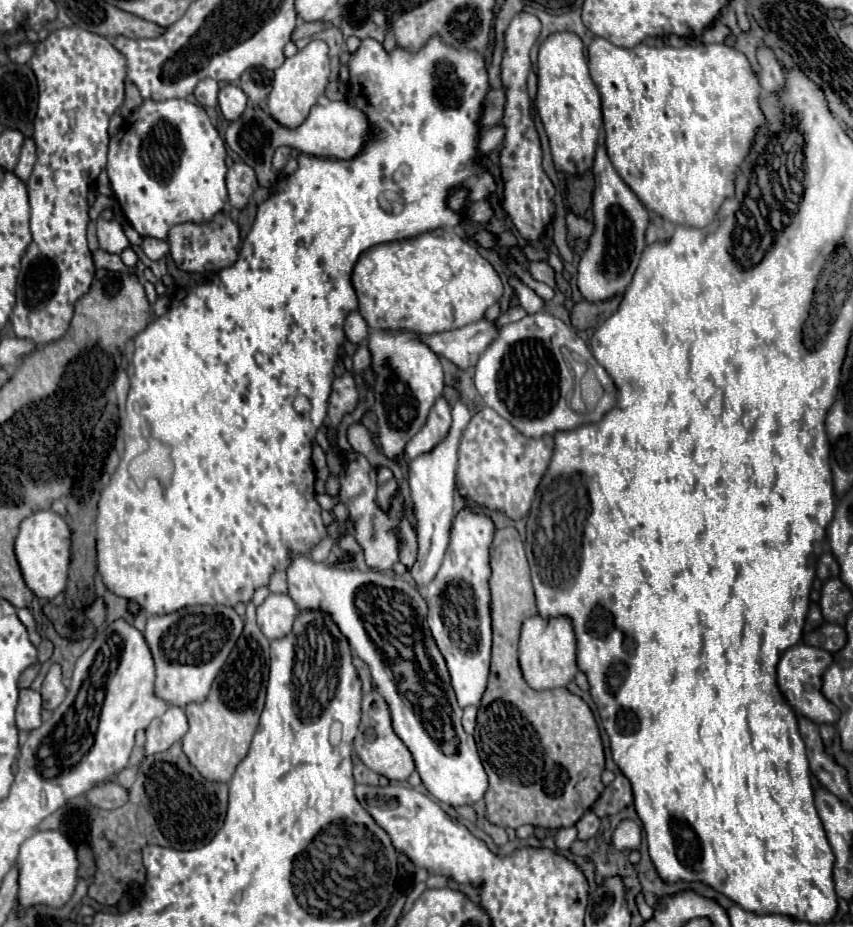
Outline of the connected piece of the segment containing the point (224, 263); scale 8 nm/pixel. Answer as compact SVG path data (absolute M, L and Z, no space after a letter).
M218 212L212 222L206 224L178 224L170 230L170 248L174 262L184 260L184 236L190 236L190 264L176 264L180 270L186 272L208 272L208 270L222 270L234 264L240 250L240 232L238 226L226 212Z

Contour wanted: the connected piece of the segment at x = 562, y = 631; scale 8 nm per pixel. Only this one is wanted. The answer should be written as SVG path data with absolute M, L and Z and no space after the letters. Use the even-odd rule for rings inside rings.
M532 616L524 620L522 634L520 634L520 646L518 646L518 660L522 668L522 676L526 684L534 690L548 690L548 688L564 688L568 686L576 672L576 638L574 630L568 618L550 618L544 620L540 616Z

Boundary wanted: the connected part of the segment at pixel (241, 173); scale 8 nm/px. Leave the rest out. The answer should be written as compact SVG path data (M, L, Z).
M236 162L228 168L226 186L228 186L230 204L234 208L244 208L256 186L256 172L248 164Z

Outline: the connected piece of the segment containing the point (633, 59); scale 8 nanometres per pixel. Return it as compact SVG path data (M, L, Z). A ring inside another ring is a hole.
M596 38L588 48L588 66L602 96L606 150L622 180L662 220L692 228L710 224L724 198L734 196L738 168L746 160L758 128L766 124L760 108L762 86L748 58L726 44L620 48L606 38Z

